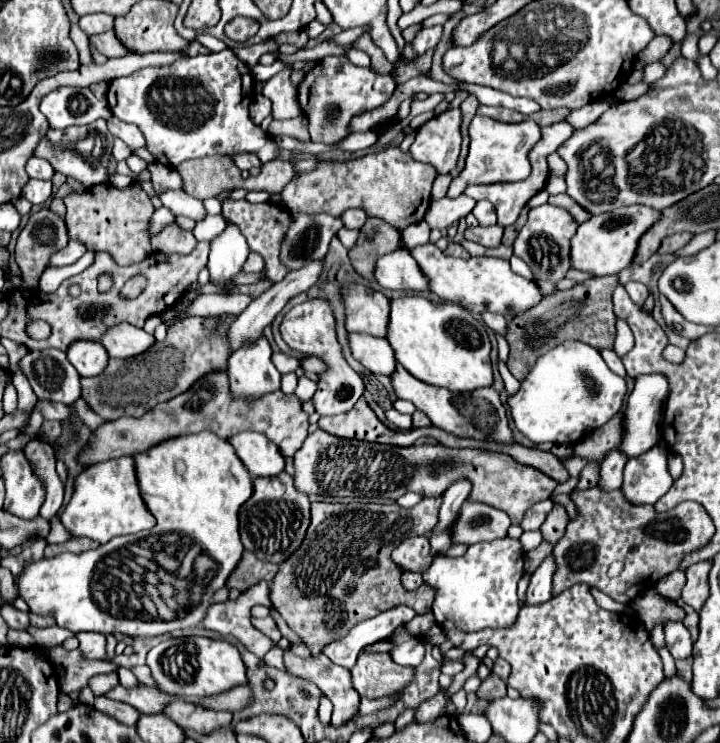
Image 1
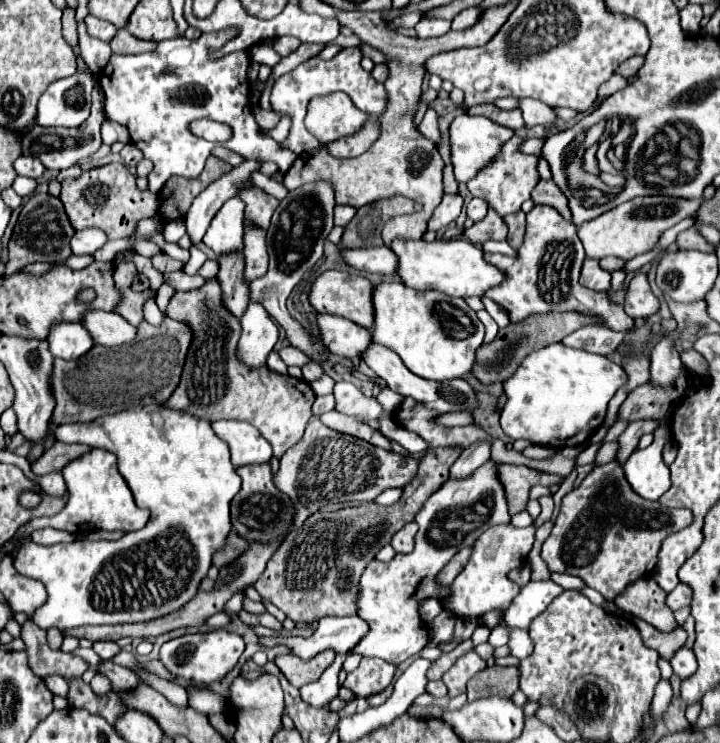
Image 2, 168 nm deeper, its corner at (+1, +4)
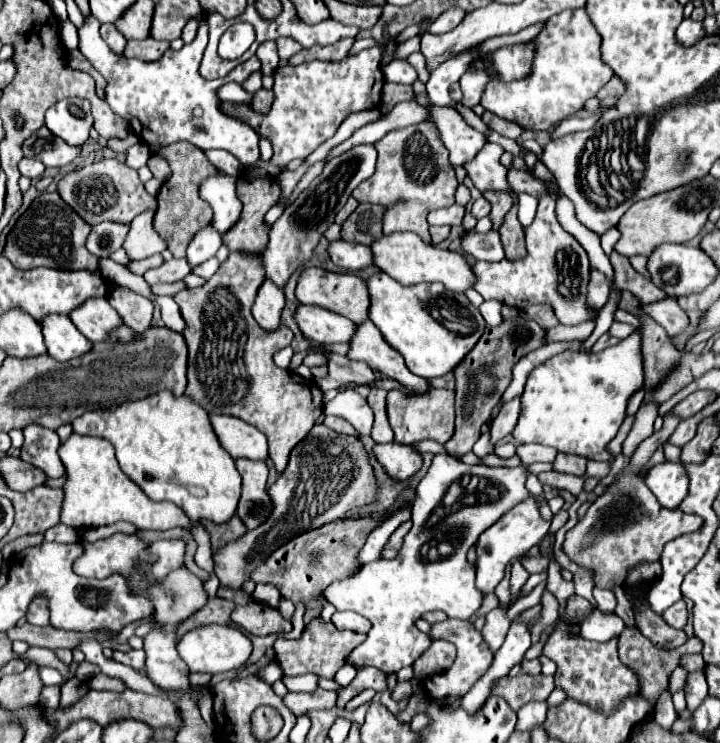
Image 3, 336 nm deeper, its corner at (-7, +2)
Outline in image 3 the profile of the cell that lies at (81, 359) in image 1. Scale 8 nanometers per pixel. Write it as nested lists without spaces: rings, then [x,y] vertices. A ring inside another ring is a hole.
[[[62,314],[46,316],[40,322],[40,326],[44,332],[48,354],[58,362],[84,356],[86,352],[92,350],[92,342],[72,324],[68,316],[62,316]]]

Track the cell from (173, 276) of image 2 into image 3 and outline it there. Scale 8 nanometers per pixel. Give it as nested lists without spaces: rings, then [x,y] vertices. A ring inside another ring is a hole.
[[[178,280],[178,282],[172,282],[172,284],[154,284],[150,286],[154,294],[166,294],[166,296],[174,296],[178,294],[180,290],[186,290],[186,284],[184,280]]]

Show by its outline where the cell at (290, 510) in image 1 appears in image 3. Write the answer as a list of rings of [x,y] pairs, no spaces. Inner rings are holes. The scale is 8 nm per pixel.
[[[236,460],[236,468],[242,476],[242,498],[238,504],[238,518],[244,522],[248,530],[258,528],[272,514],[272,498],[266,490],[268,466],[266,462],[252,460]]]

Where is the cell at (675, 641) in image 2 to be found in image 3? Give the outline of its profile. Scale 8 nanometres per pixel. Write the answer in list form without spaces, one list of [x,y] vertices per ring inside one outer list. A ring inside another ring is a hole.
[[[676,666],[674,672],[672,672],[672,676],[670,676],[670,692],[676,692],[676,690],[684,688],[686,676],[688,676],[688,672],[682,666]]]

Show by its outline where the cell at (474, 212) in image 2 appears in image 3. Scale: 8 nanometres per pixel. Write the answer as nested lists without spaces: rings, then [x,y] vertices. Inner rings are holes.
[[[482,196],[482,198],[478,198],[474,204],[472,204],[472,216],[474,218],[484,218],[484,216],[488,216],[490,214],[490,202]]]

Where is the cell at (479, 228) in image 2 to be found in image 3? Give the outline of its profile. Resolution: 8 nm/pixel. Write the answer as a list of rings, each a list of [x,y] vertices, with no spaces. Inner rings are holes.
[[[486,192],[484,198],[490,200],[490,204],[492,204],[492,212],[490,212],[492,230],[500,230],[506,212],[512,208],[512,198],[504,196],[504,192]]]

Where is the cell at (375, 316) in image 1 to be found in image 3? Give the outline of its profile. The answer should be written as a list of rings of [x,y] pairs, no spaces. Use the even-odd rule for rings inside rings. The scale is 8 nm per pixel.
[[[308,268],[298,280],[296,298],[302,304],[312,304],[312,306],[320,306],[320,308],[338,312],[356,324],[362,324],[364,320],[368,320],[368,308],[370,308],[368,284],[366,284],[366,280],[362,280],[354,274],[334,274],[334,272],[322,270],[322,268]]]

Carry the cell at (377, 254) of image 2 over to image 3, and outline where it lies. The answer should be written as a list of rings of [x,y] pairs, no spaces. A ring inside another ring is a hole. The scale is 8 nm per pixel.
[[[346,240],[330,242],[328,254],[332,262],[344,270],[362,270],[368,266],[374,266],[374,254],[370,246],[364,246],[364,244],[352,244]]]

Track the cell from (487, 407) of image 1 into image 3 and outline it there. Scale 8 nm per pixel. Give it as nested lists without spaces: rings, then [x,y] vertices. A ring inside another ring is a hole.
[[[366,320],[358,326],[358,332],[354,340],[350,340],[350,352],[348,358],[352,360],[364,360],[374,372],[380,372],[396,382],[400,382],[412,396],[422,396],[432,390],[430,382],[412,374],[400,352],[396,352],[380,334],[380,330]]]

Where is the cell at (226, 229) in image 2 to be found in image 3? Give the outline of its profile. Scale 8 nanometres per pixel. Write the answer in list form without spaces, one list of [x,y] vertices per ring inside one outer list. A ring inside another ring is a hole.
[[[226,174],[208,178],[200,186],[200,198],[204,198],[212,206],[212,226],[220,234],[226,234],[240,220],[242,204],[236,196],[236,178]]]

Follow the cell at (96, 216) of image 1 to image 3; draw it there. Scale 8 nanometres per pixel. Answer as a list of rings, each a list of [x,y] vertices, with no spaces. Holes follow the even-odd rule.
[[[104,158],[90,166],[84,166],[76,172],[66,174],[58,182],[58,194],[62,200],[74,208],[74,212],[90,226],[100,224],[104,220],[116,224],[130,224],[134,216],[144,210],[156,210],[156,196],[150,196],[144,184],[138,178],[138,172],[116,158]]]

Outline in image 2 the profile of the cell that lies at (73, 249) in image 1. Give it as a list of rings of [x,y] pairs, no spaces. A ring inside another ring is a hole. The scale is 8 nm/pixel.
[[[84,228],[74,234],[70,246],[72,246],[74,254],[94,254],[106,242],[108,242],[108,236],[104,232],[100,232],[98,228]]]

